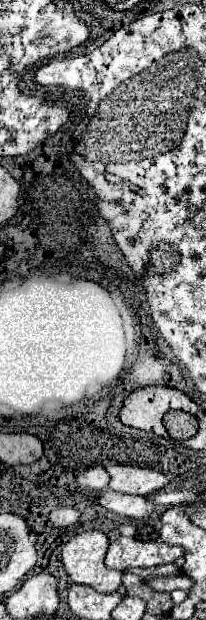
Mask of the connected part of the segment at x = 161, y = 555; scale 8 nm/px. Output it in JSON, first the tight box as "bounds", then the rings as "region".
{"bounds":[105,534,185,570],"region":[[[113,534],[109,536],[105,566],[117,568],[117,570],[153,568],[161,564],[171,564],[183,554],[185,550],[181,546],[171,546],[165,542],[141,542],[131,536]]]}

